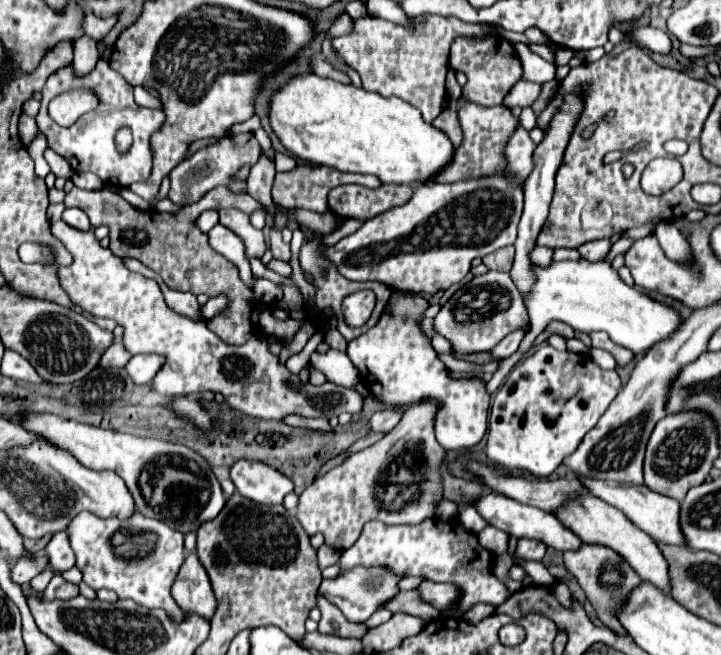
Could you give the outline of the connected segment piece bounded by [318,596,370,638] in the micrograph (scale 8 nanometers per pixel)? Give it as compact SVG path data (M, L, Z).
M318 596L318 608L322 612L322 620L318 628L320 632L344 636L344 638L362 638L370 630L366 624L350 624L344 618L344 614L322 596Z

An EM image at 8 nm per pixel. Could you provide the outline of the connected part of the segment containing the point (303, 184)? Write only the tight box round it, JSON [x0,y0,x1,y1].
[272,164,378,212]

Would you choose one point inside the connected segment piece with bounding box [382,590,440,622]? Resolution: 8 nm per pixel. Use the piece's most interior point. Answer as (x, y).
(409, 602)

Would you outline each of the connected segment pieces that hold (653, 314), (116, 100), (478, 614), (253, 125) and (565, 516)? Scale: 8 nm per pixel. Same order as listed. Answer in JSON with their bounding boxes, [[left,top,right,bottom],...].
[[524,260,684,354],[36,60,166,186],[463,604,495,624],[224,115,261,138],[554,496,672,594]]

